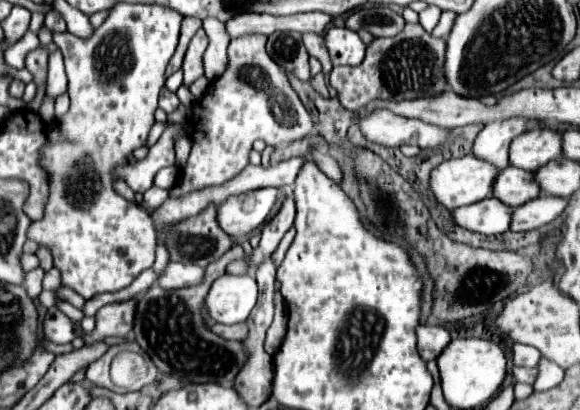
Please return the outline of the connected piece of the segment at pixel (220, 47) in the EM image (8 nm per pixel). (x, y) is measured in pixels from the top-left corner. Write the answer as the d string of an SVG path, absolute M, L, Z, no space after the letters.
M214 18L204 20L202 28L206 30L206 34L210 38L210 44L202 56L202 66L204 66L204 76L212 82L224 72L226 48L228 48L230 38L224 34L224 24L216 22Z

